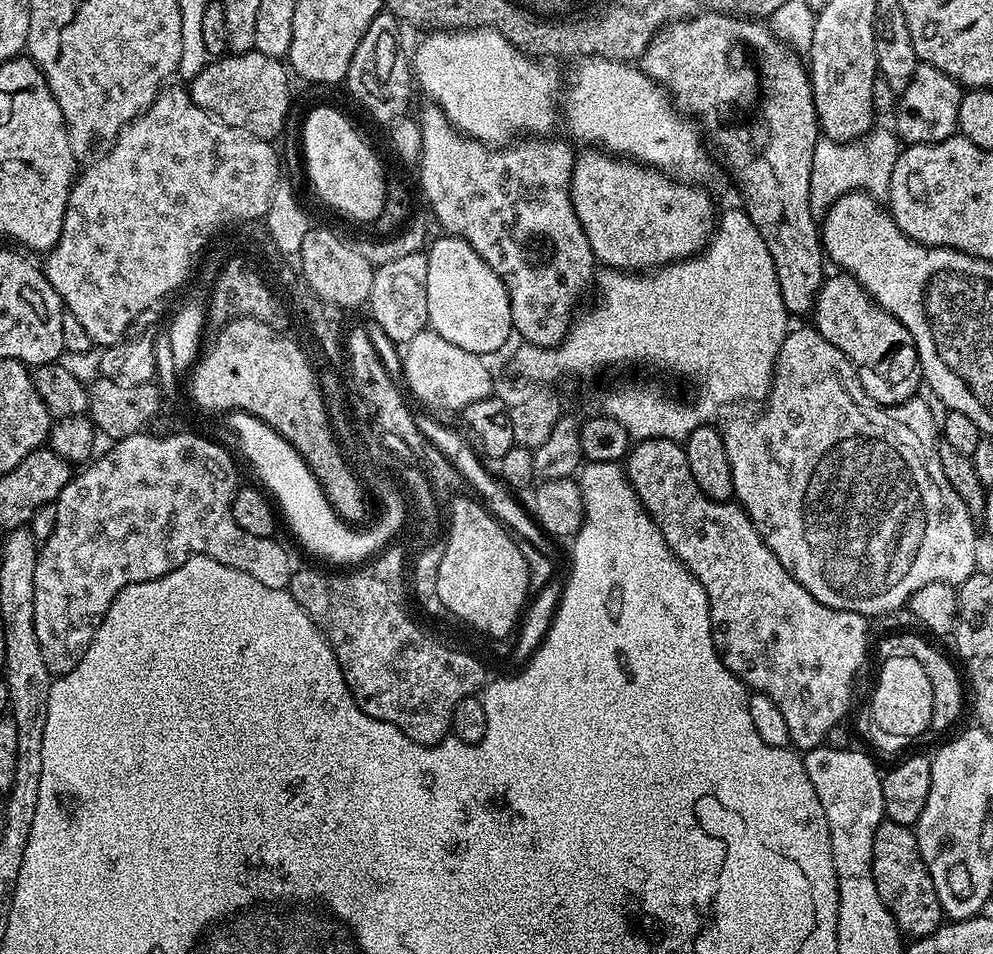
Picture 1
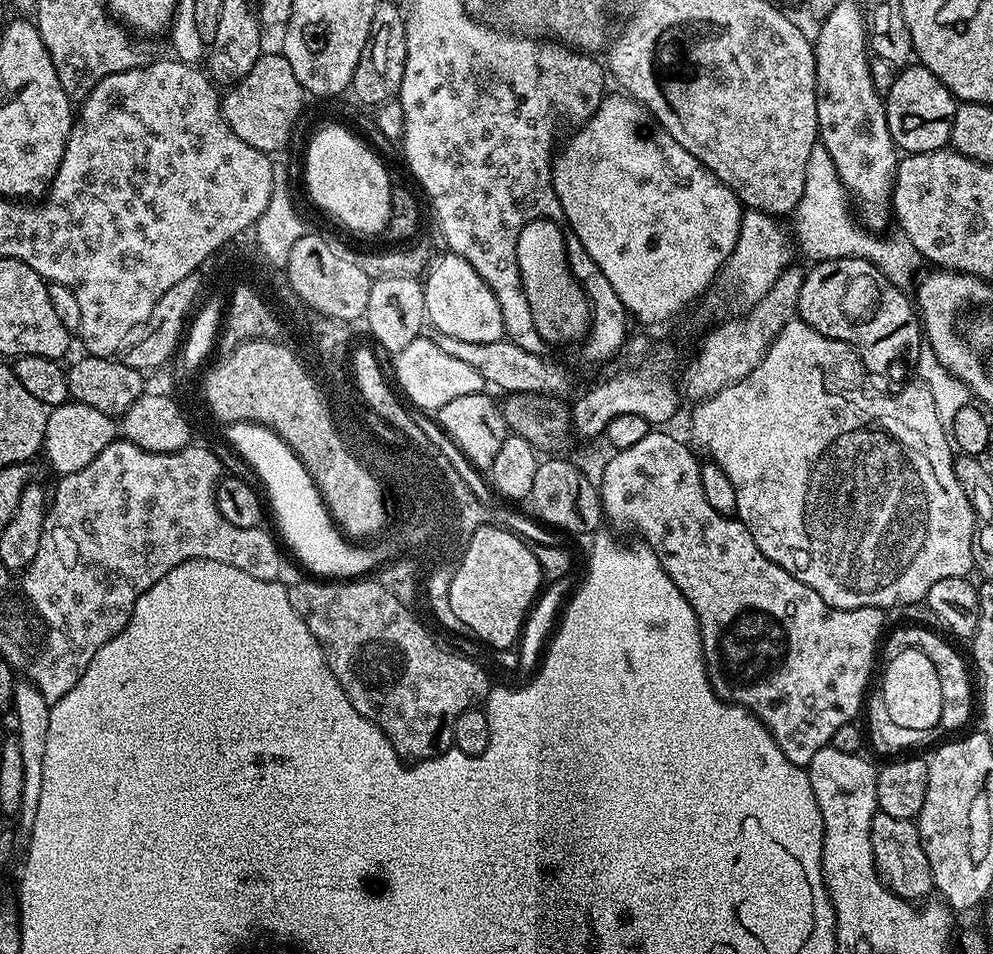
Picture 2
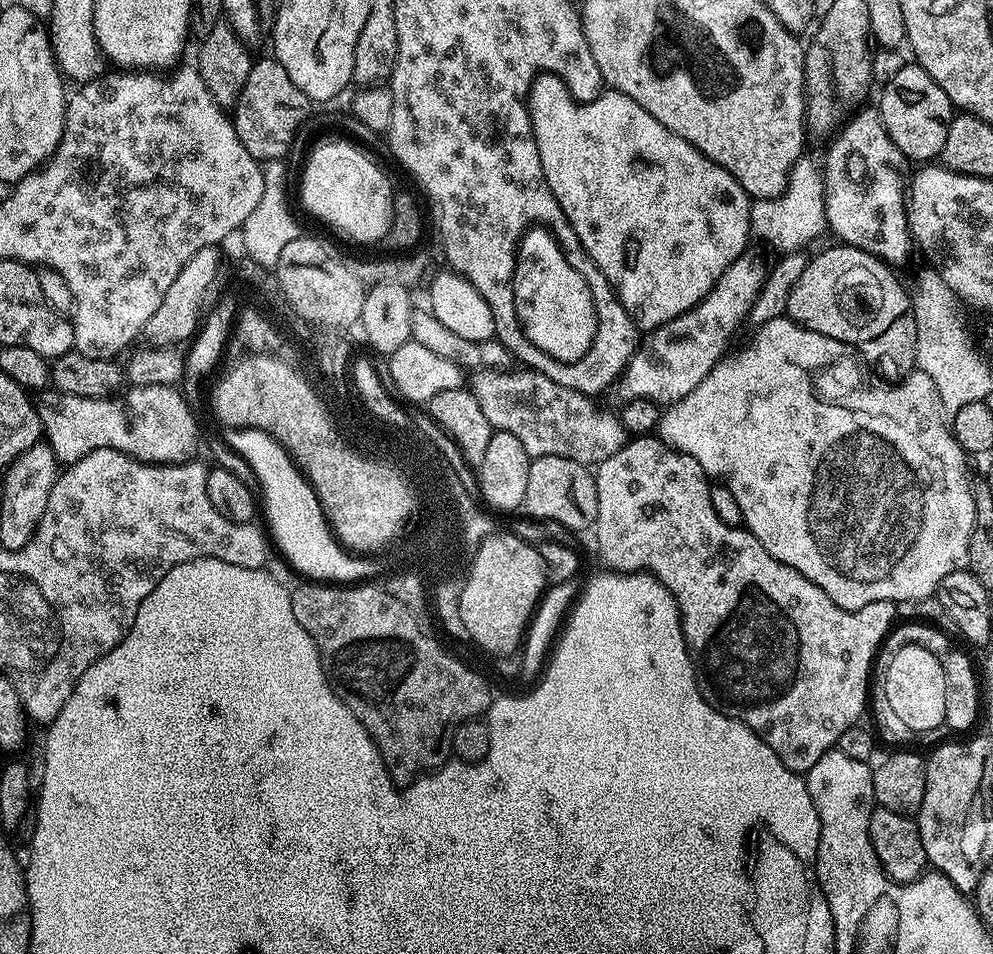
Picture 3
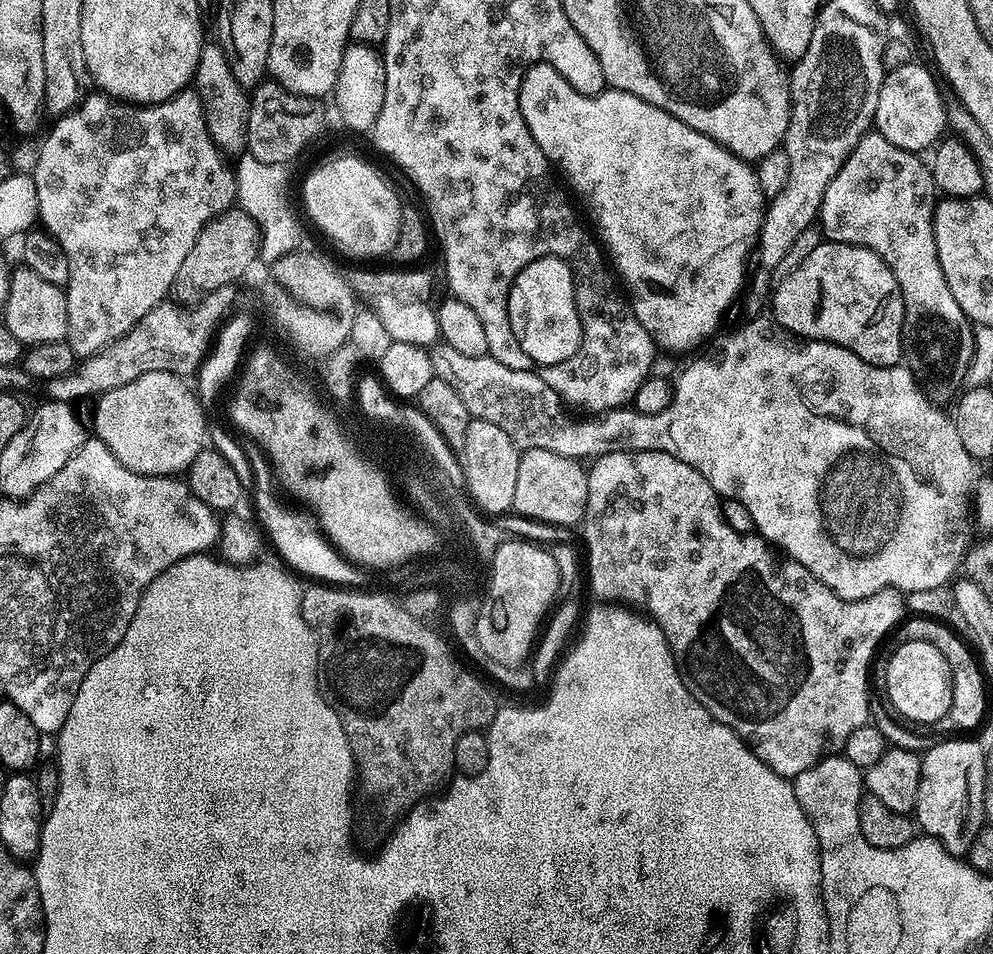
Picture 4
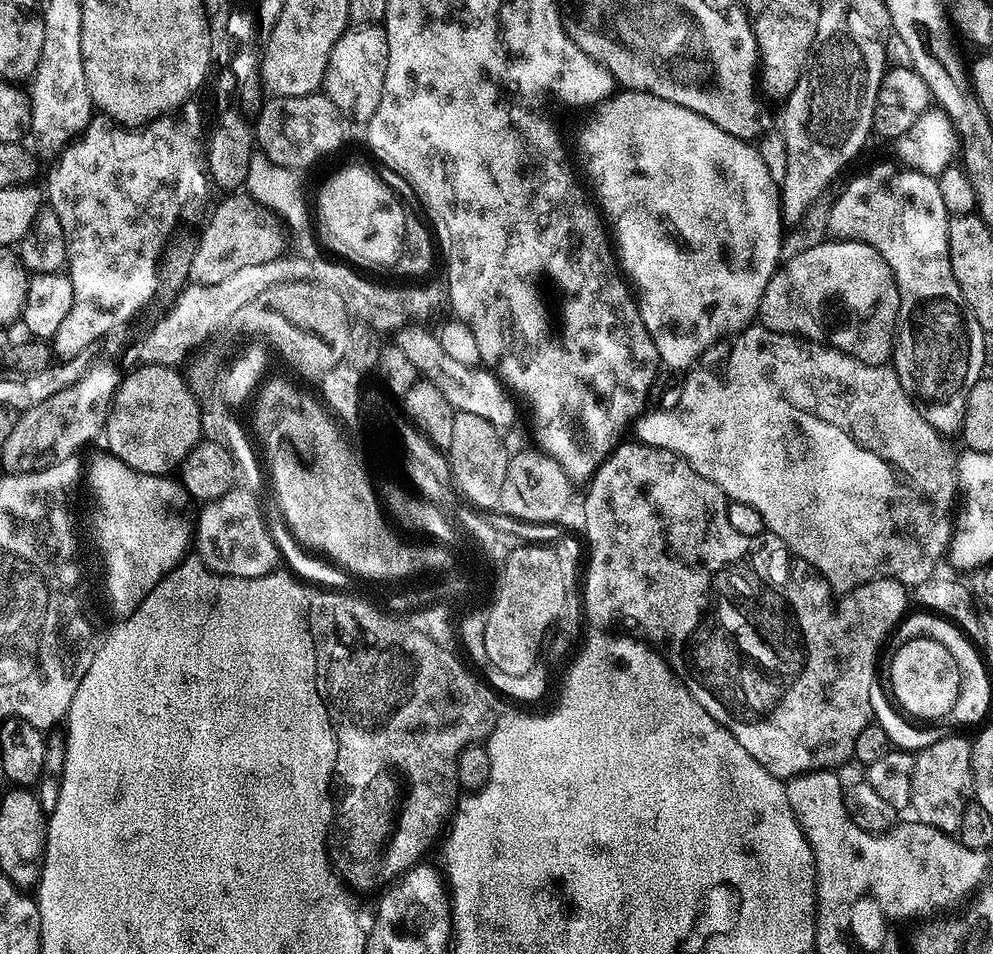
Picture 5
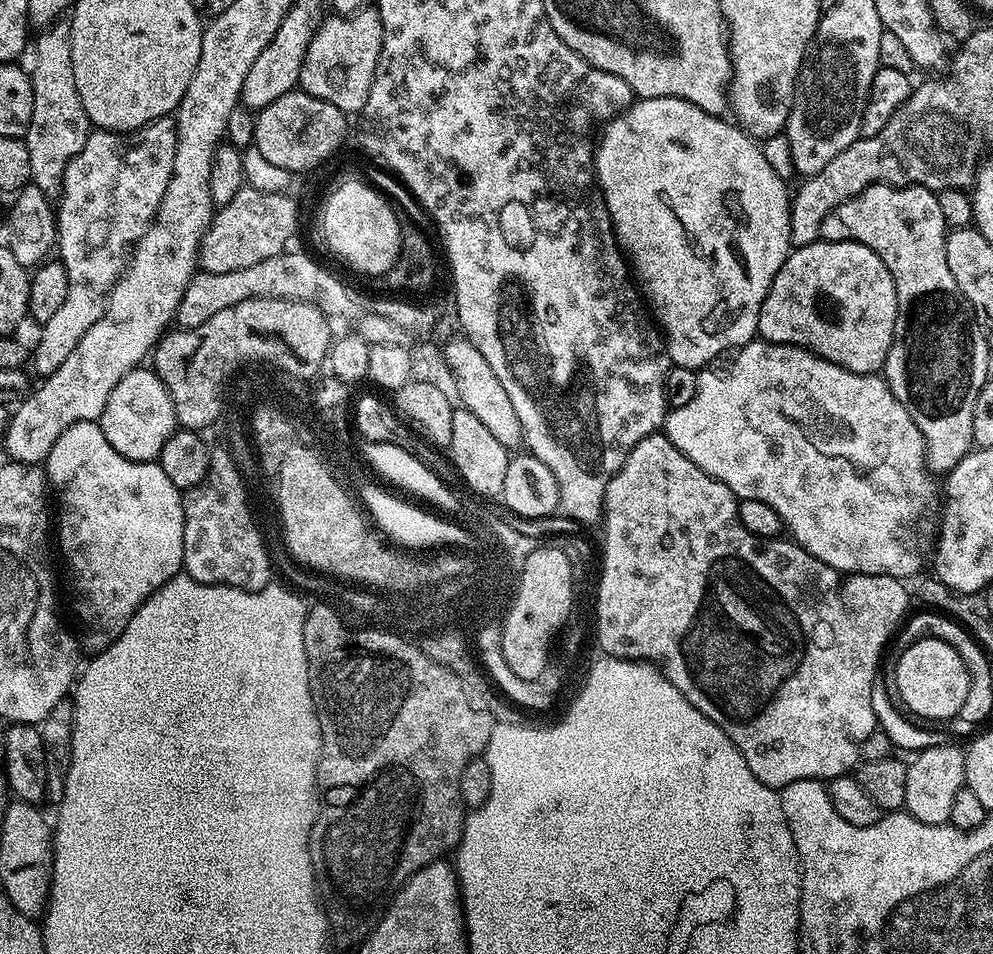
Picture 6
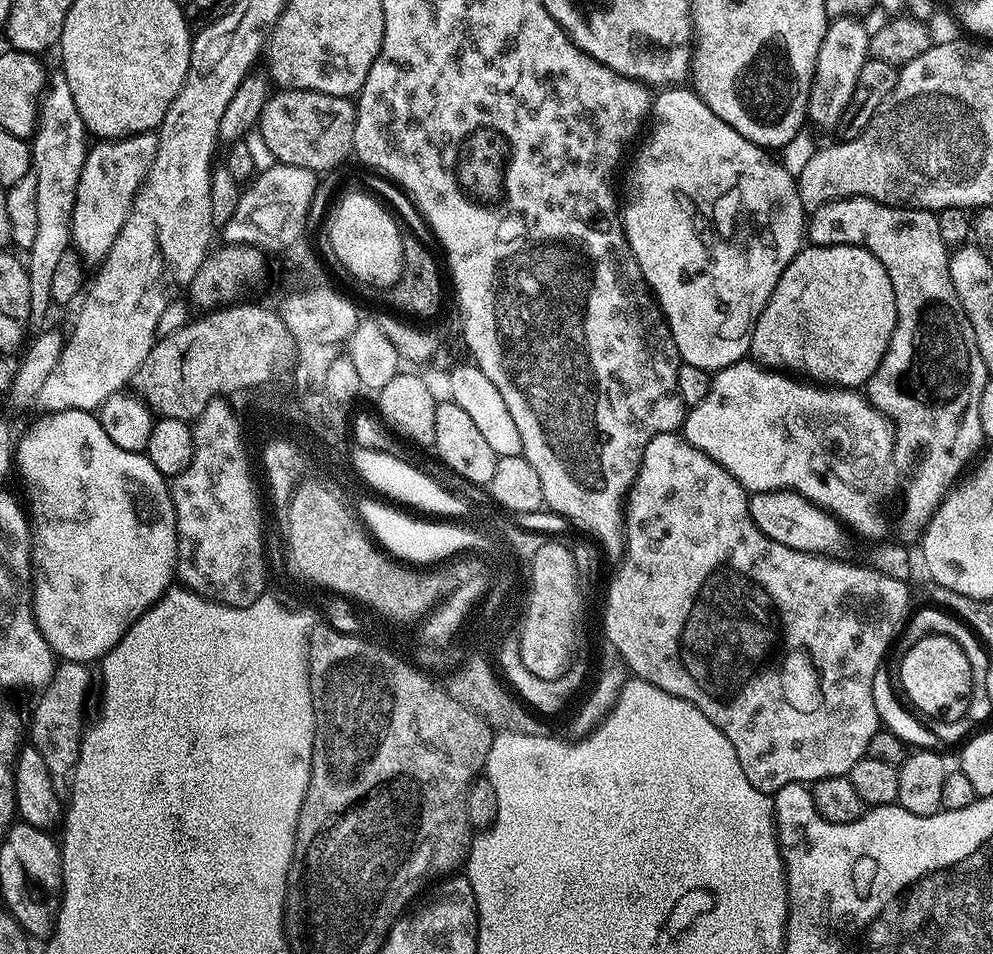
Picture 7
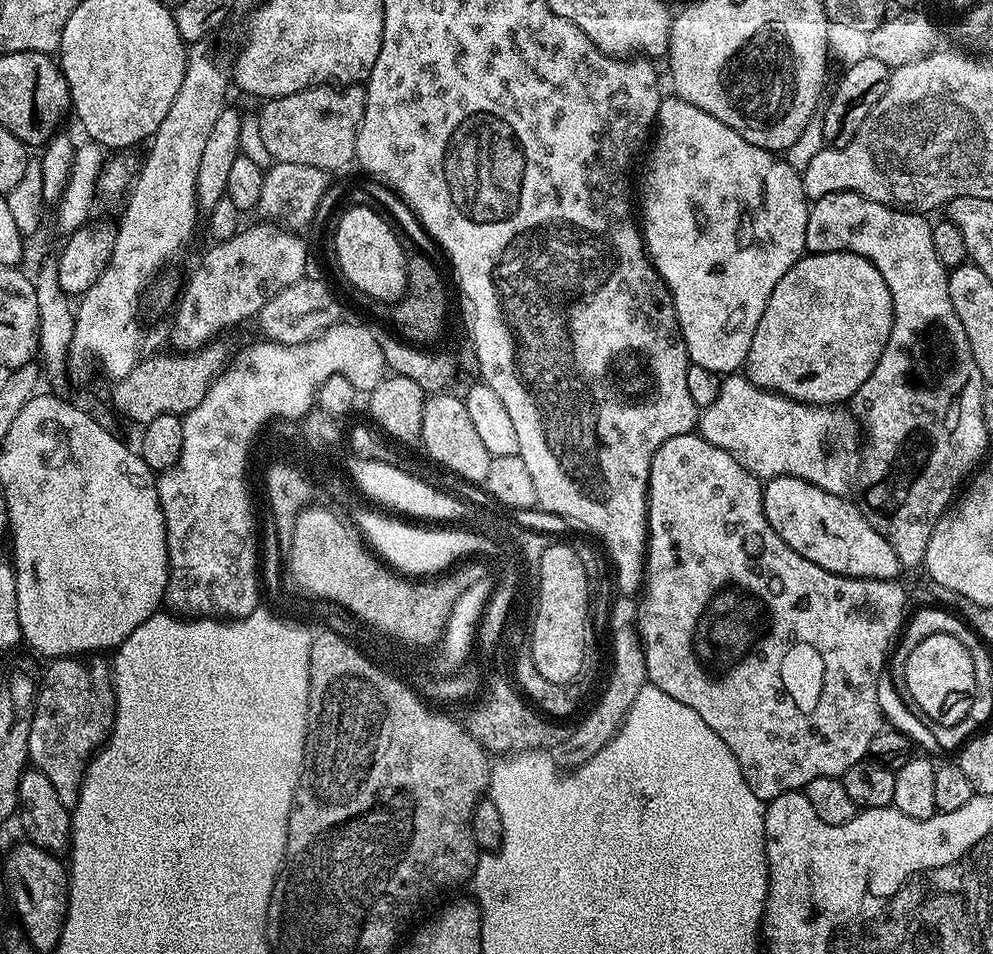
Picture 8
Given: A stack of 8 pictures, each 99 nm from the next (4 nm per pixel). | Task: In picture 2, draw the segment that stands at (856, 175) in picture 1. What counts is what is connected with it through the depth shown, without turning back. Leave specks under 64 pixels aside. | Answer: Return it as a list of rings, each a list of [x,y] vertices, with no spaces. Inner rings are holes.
[[[819,142],[814,150],[810,150],[810,162],[806,162],[806,178],[808,181],[796,207],[794,219],[796,236],[800,240],[809,240],[810,251],[824,252],[820,254],[847,254],[869,260],[877,270],[883,272],[887,280],[897,286],[903,285],[903,280],[910,279],[919,270],[922,257],[917,248],[907,242],[900,243],[901,245],[887,244],[880,240],[884,238],[865,230],[853,218],[850,213],[850,193],[842,186],[830,154]]]

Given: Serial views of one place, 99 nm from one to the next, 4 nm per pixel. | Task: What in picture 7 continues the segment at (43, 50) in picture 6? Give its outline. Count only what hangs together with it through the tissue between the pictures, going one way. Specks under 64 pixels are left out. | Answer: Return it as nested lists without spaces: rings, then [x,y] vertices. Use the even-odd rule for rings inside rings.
[[[56,70],[56,73],[49,75],[40,96],[39,118],[30,140],[32,171],[37,183],[37,237],[26,254],[27,278],[30,281],[30,313],[26,334],[31,337],[47,329],[48,312],[53,305],[51,279],[54,278],[59,259],[71,249],[74,200],[77,197],[78,178],[81,177],[81,168],[87,156],[86,138],[88,131],[78,114],[70,84],[64,72]]]

